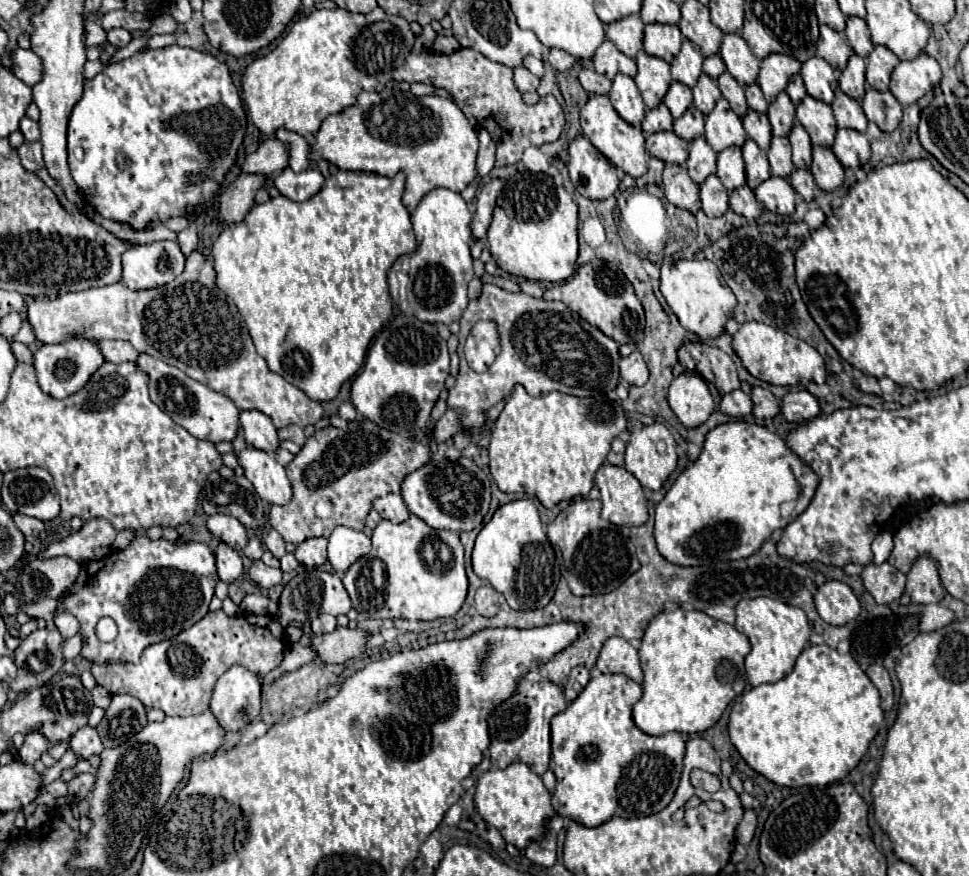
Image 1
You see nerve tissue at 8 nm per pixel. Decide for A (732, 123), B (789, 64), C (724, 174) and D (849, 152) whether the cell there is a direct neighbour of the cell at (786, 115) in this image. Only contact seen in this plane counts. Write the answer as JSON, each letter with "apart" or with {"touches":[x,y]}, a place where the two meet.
{"A":"apart","B":{"touches":[776,96]},"C":"apart","D":"apart"}

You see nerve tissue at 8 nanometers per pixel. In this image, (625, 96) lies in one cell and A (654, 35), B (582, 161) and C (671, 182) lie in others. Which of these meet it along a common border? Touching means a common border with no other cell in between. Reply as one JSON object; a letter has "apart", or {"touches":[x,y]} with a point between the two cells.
{"A":"apart","B":"apart","C":"apart"}

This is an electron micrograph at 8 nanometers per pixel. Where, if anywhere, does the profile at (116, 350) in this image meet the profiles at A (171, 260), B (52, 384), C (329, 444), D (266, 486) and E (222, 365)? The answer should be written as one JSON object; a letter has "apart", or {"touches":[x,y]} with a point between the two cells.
{"A":"apart","B":{"touches":[100,351]},"C":"apart","D":"apart","E":{"touches":[120,339]}}

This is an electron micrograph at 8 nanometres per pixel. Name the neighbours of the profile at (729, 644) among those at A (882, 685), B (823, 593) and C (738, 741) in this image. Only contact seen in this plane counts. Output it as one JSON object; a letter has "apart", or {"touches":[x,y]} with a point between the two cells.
{"A":"apart","B":"apart","C":{"touches":[735,699]}}

